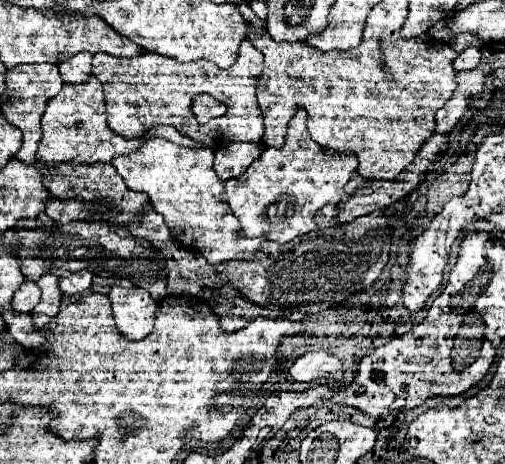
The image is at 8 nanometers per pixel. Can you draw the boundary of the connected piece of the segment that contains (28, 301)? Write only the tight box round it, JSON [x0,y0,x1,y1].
[18,281,40,313]

